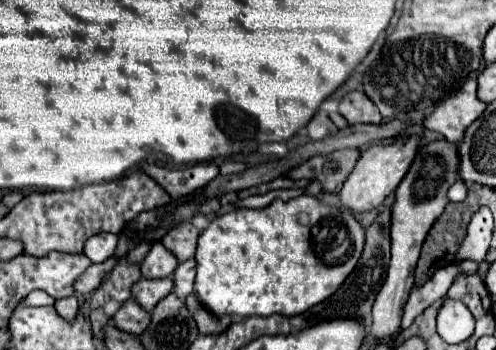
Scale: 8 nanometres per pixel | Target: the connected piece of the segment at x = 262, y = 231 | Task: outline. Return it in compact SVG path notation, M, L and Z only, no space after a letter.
M301 195L291 201L275 199L263 209L237 209L227 215L215 217L209 227L199 235L195 261L195 293L199 301L217 317L241 315L241 317L269 317L269 315L299 315L313 305L331 297L347 275L355 269L363 251L365 231L351 211L337 205L321 203L315 197Z

